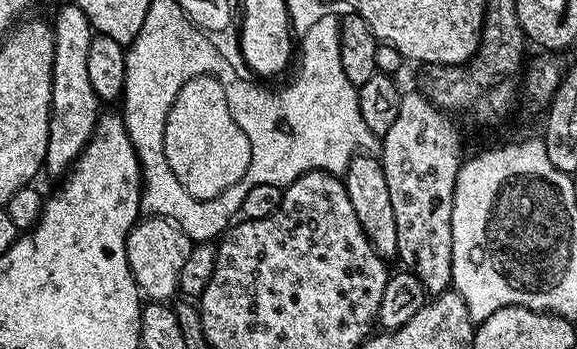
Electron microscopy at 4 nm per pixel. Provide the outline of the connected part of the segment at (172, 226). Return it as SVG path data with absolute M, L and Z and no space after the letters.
M147 216L131 229L127 237L129 268L140 291L150 301L167 302L176 297L181 268L185 265L192 245L191 237L178 224L169 221L168 218Z

